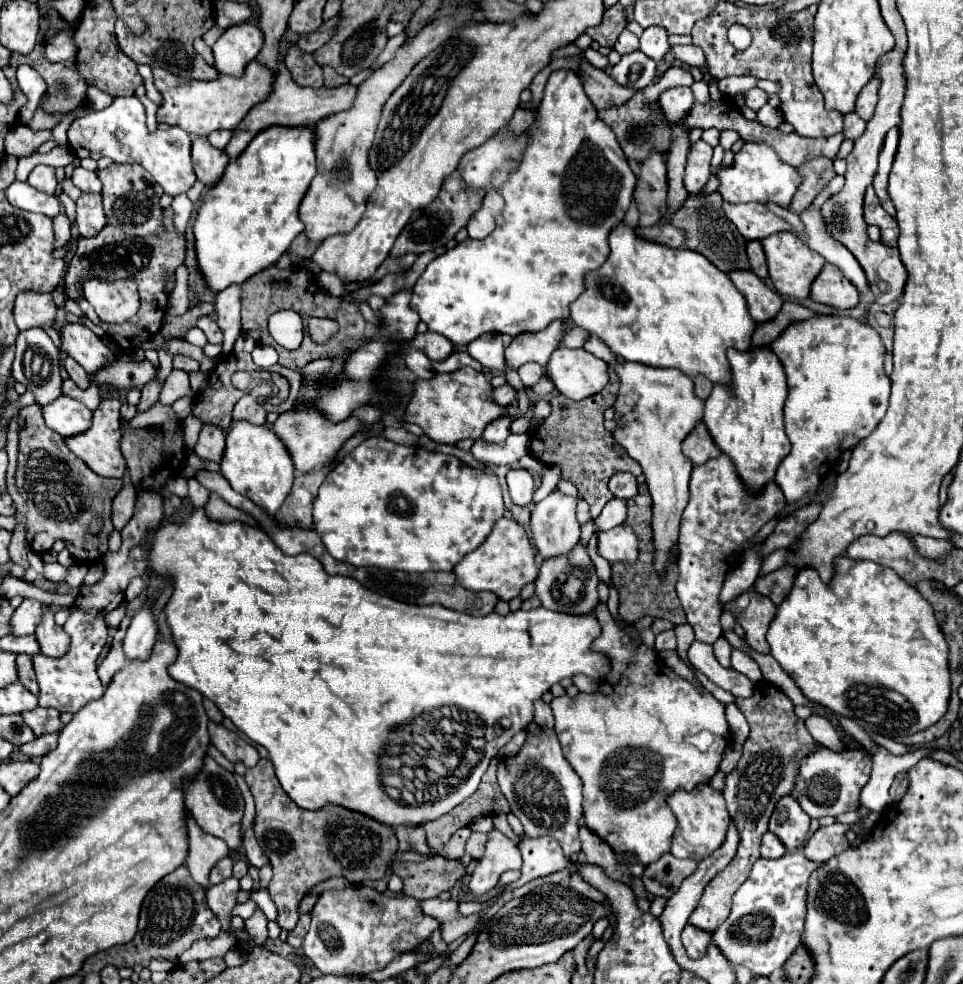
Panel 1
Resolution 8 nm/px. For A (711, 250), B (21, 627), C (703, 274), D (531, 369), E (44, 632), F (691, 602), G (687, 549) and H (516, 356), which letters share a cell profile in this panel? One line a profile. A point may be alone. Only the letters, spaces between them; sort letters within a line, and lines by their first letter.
A
B
C
D
E
F G
H

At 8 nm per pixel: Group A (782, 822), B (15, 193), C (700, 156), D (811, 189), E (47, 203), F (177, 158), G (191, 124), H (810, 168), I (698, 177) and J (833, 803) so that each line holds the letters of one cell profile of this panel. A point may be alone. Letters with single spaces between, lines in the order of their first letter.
A
B E
C I
D H
F
G
J

